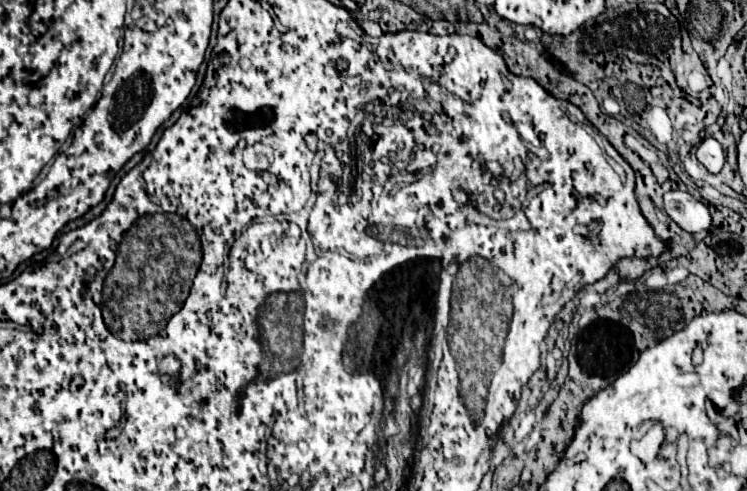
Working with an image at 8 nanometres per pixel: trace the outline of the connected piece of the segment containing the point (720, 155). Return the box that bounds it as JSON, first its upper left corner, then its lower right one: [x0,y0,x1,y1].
[696,136,725,174]

